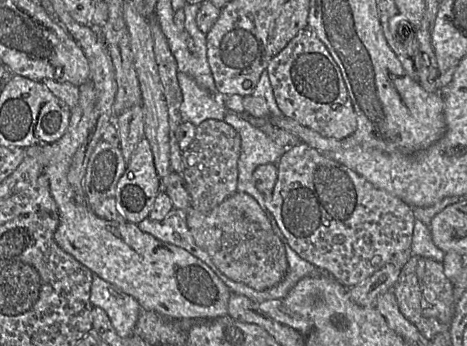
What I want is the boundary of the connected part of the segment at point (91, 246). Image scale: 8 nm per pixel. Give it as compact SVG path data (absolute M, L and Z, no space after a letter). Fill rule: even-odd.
M88 81L80 86L79 100L71 109L64 135L54 143L40 144L45 155L42 174L48 179L59 213L59 224L54 234L56 243L90 269L93 275L134 297L142 309L173 320L213 320L226 316L232 292L203 261L182 248L143 232L138 224L100 218L88 205L86 197L85 201L76 197L67 175L74 154L89 134L95 104L95 89Z

